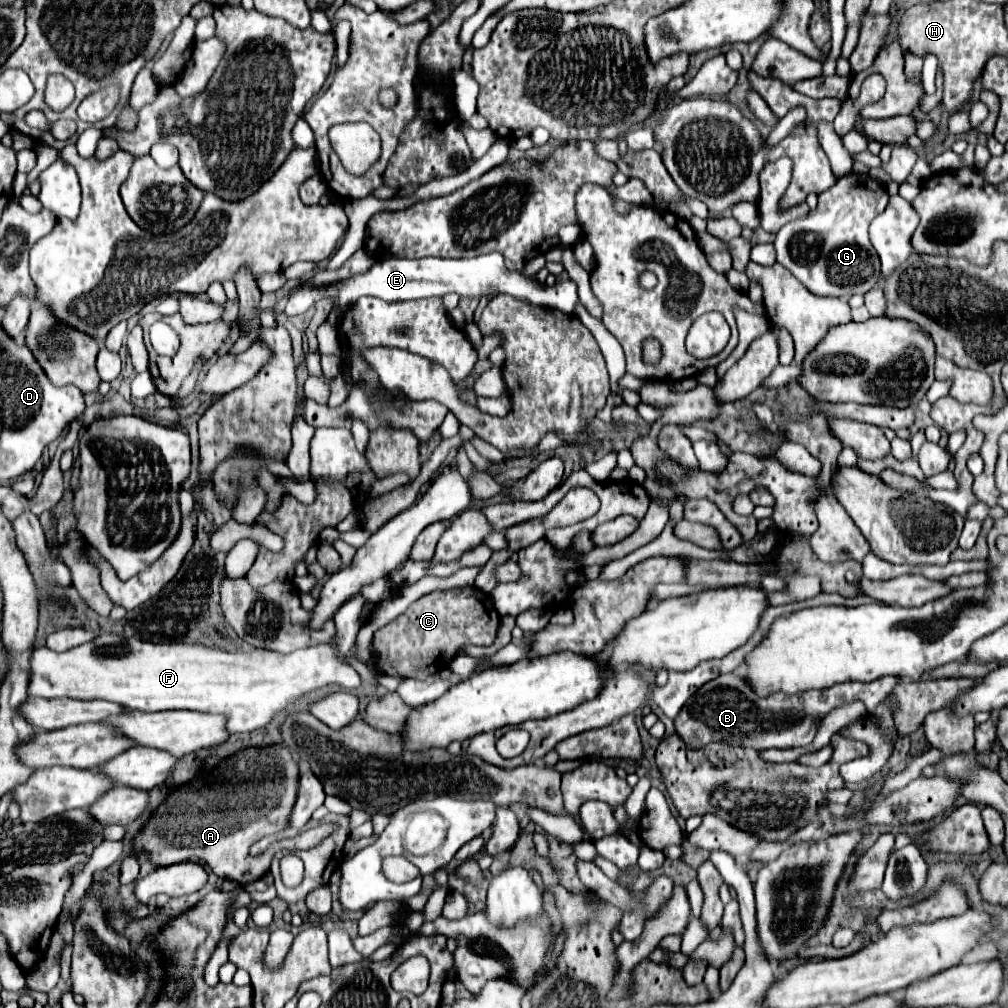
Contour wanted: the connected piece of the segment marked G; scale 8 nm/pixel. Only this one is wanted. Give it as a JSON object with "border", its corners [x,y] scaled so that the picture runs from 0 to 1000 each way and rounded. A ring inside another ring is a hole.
{"border":[[[841,172],[829,180],[821,189],[812,193],[812,205],[804,209],[800,215],[794,215],[782,223],[778,223],[768,237],[768,247],[770,247],[770,259],[784,267],[788,275],[808,293],[819,293],[819,295],[845,295],[847,291],[857,293],[865,285],[869,285],[873,277],[873,259],[871,251],[867,251],[867,245],[863,243],[861,237],[861,225],[871,215],[879,203],[881,203],[881,189],[879,186],[871,180],[865,178],[863,174],[851,174],[851,172]]]}

